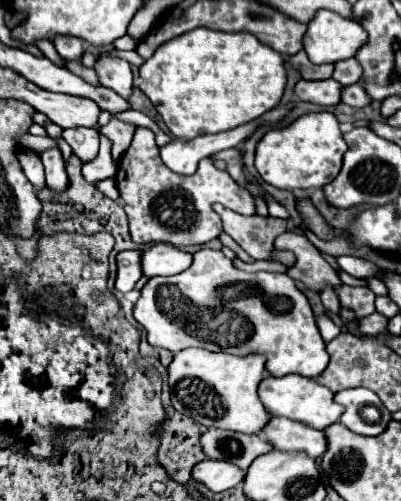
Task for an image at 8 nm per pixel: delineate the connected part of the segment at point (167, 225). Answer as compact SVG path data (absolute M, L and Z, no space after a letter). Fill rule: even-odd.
M138 127L134 139L118 163L116 185L124 211L130 221L130 237L134 243L170 243L174 247L202 245L216 239L222 231L222 221L214 213L212 203L224 203L242 215L256 213L252 195L242 189L228 171L218 171L210 159L202 159L196 173L180 177L172 173L158 155L158 145L150 129Z

